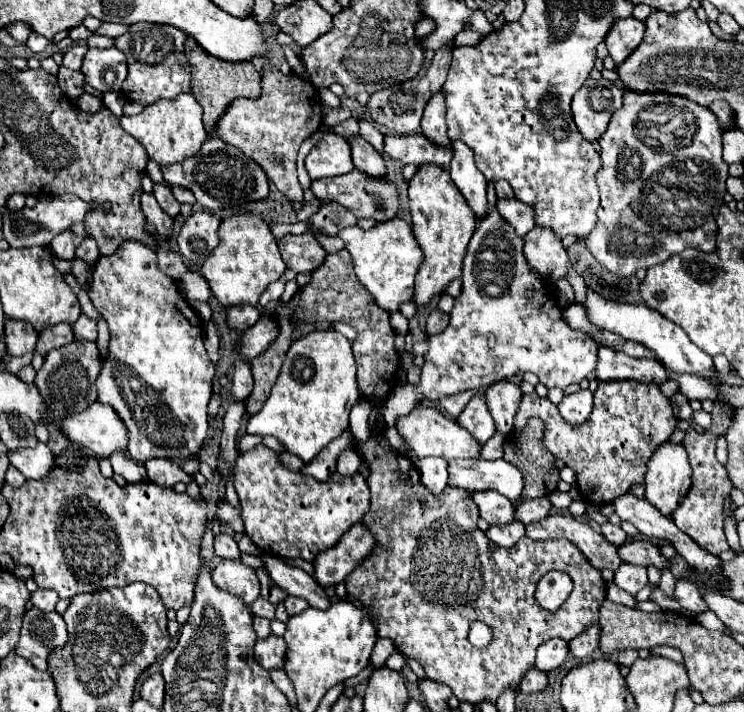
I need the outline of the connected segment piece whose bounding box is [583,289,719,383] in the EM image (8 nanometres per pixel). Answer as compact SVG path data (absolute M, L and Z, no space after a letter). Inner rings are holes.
M591 289L587 291L587 301L583 303L583 307L587 309L589 319L597 327L607 329L607 331L613 331L613 333L621 335L623 339L631 339L631 341L643 343L647 349L651 349L657 355L657 359L667 369L673 369L677 373L693 373L693 375L699 375L703 379L709 379L713 383L719 383L715 379L715 373L713 373L713 359L707 353L703 353L697 345L693 345L689 341L687 333L679 325L675 325L673 321L665 319L657 311L653 311L653 309L649 309L645 305L629 305L629 303L607 301L607 299L603 299L601 295L597 295Z

